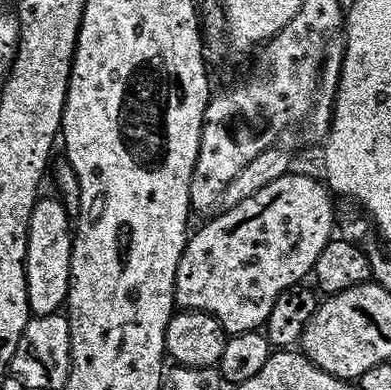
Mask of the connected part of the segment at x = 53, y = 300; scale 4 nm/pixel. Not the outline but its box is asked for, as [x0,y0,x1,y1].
[26,196,72,314]

